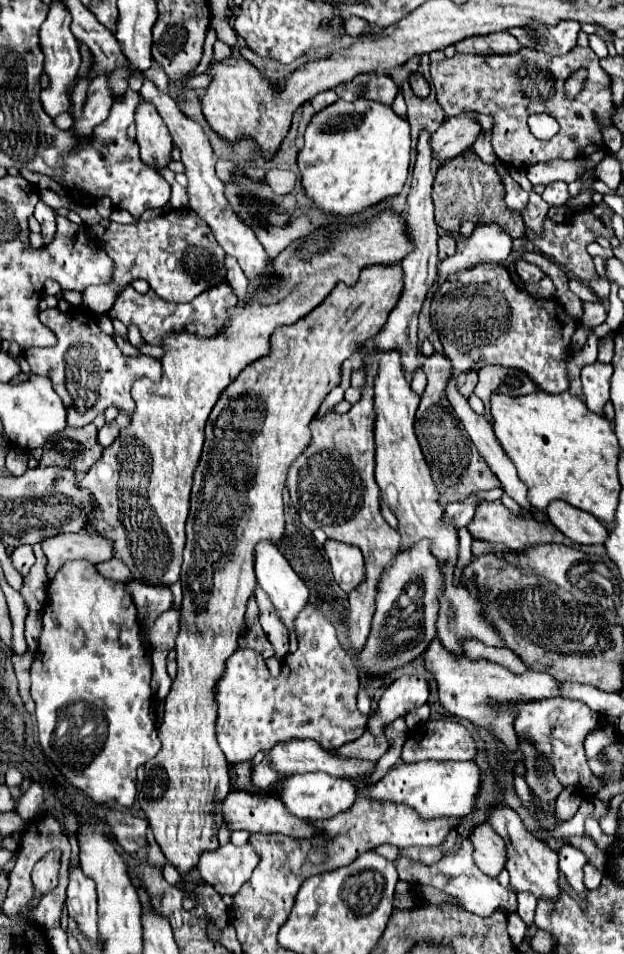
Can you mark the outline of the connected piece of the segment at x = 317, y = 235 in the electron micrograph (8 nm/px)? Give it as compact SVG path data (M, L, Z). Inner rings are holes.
M390 207L384 209L380 215L376 215L376 217L372 217L372 219L366 219L366 221L360 223L360 225L352 225L352 221L346 219L346 217L336 217L330 225L320 227L320 229L314 229L308 237L290 243L290 245L274 259L274 265L272 265L274 269L272 269L272 271L274 271L282 281L276 283L276 285L258 287L258 289L256 289L256 295L254 295L254 299L252 299L252 303L248 303L248 305L244 305L244 307L232 309L232 311L230 311L230 323L224 325L224 333L222 333L220 337L216 337L216 339L204 339L204 341L202 341L202 339L196 339L196 337L192 337L192 335L180 333L180 335L168 335L168 339L164 339L164 343L162 343L162 347L164 347L164 357L160 359L162 365L164 365L162 381L156 383L156 385L152 385L148 379L138 379L138 383L132 385L132 399L136 401L136 409L132 411L132 425L130 425L128 429L124 429L124 431L118 435L118 439L116 439L108 449L104 449L106 453L94 463L94 467L92 467L92 469L86 473L86 477L82 477L82 481L80 481L80 489L88 489L88 491L94 495L96 503L100 503L100 513L92 513L90 525L88 525L88 527L90 527L92 531L98 531L102 537L106 537L106 539L112 541L114 557L120 559L120 561L124 561L124 565L132 571L132 575L134 575L136 581L146 583L146 585L164 585L164 587L168 587L168 585L172 585L172 583L176 583L176 581L180 579L182 549L184 549L184 543L186 543L186 531L184 531L184 527L186 527L186 519L188 519L188 513L190 513L190 487L192 487L192 475L194 475L194 469L196 469L196 465L198 465L198 461L200 461L200 455L202 455L202 447L204 447L204 427L206 427L208 415L212 413L212 407L216 405L216 401L220 399L220 395L224 393L224 389L236 379L236 375L238 375L248 363L252 363L254 359L260 359L260 357L268 355L268 351L270 351L270 343L268 343L268 341L270 341L272 331L274 331L278 325L290 325L290 323L296 323L298 319L302 319L304 315L308 315L316 305L320 305L320 303L326 299L326 295L334 289L334 285L336 285L338 281L344 281L346 285L352 285L352 283L356 283L356 279L358 279L358 275L360 275L360 271L362 271L364 267L368 267L368 265L378 265L378 263L382 263L382 265L386 265L386 263L398 263L398 261L402 261L406 255L410 255L412 249L414 249L414 241L412 241L412 237L410 237L410 231L408 231L408 225L406 225L404 215L402 215L402 213L396 213L396 211L390 209Z

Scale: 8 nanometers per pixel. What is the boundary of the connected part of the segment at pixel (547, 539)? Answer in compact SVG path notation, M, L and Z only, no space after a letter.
M480 501L476 507L476 513L474 513L474 519L468 523L468 531L474 539L502 543L508 549L520 549L520 547L528 547L534 543L562 543L566 547L574 547L574 549L582 551L580 543L572 543L568 537L564 537L560 531L556 531L556 527L552 527L552 523L538 523L530 515L518 517L518 515L510 513L502 505L502 501Z

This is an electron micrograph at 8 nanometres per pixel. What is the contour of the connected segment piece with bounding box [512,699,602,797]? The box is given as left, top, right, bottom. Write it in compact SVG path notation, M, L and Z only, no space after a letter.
M534 699L524 703L514 703L512 711L516 715L514 719L514 731L520 737L526 737L532 741L532 745L552 763L554 775L562 785L574 785L580 793L586 797L594 795L600 787L600 781L592 775L586 755L584 755L584 737L588 731L592 731L598 723L602 723L602 715L592 711L582 701L572 699Z

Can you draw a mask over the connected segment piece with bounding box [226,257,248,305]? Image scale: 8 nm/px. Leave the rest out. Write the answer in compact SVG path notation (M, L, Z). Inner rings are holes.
M226 257L226 269L228 269L228 283L232 285L236 297L238 297L238 305L244 305L246 301L246 293L248 293L248 279L244 277L244 271L240 269L240 265L236 261L232 261L230 257Z

